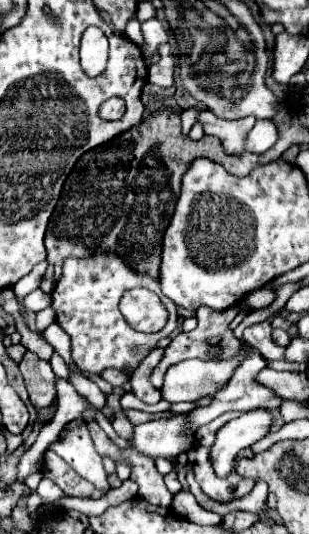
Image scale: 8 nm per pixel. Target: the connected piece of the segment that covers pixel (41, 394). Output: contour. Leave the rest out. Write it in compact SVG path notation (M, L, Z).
M27 351L23 361L19 363L21 375L25 379L27 391L29 391L29 401L33 403L33 407L43 409L49 407L51 403L55 403L57 399L57 377L51 371L51 365L43 365L43 361Z

